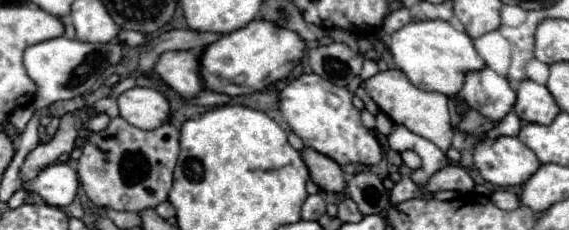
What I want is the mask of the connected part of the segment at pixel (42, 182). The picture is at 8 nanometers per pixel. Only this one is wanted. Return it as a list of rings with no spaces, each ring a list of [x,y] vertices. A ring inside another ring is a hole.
[[[51,164],[39,176],[25,184],[31,192],[39,194],[51,206],[69,206],[79,190],[79,176],[69,164]]]

